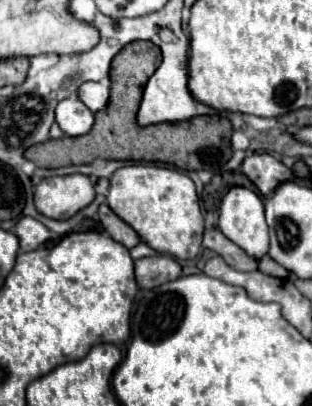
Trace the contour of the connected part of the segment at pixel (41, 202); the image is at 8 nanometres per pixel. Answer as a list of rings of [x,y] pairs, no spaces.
[[[85,174],[51,176],[39,182],[35,188],[35,208],[55,220],[75,216],[79,210],[89,206],[95,198],[93,184]]]

